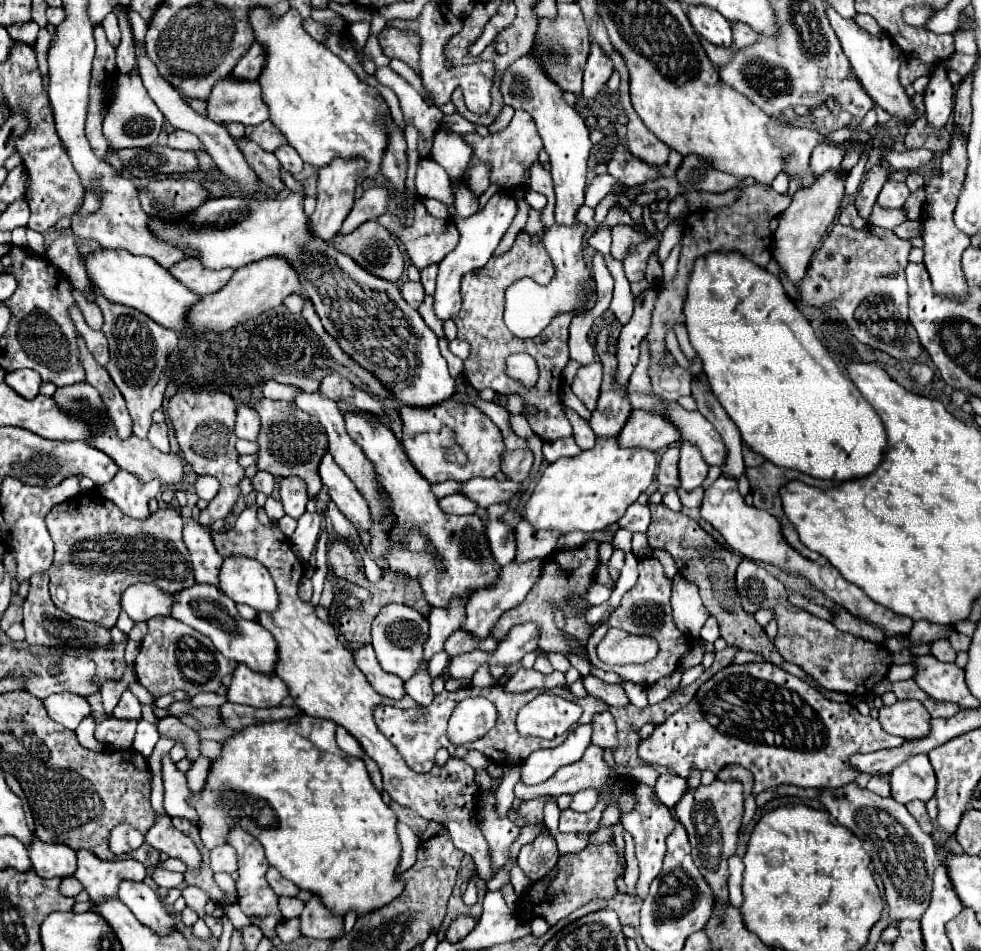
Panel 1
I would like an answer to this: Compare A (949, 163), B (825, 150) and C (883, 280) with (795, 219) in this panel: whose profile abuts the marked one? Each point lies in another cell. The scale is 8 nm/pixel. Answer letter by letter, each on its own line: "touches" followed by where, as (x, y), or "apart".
A: apart
B: touches (826, 170)
C: touches (817, 248)

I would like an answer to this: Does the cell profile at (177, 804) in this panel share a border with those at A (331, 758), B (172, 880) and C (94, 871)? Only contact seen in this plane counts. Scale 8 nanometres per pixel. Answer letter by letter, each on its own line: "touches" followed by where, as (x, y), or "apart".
A: touches (192, 807)
B: apart
C: apart

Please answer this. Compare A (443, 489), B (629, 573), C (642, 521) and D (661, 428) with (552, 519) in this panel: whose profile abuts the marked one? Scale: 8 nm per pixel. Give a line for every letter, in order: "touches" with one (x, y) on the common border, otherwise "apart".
A: apart
B: apart
C: touches (626, 509)
D: touches (633, 447)

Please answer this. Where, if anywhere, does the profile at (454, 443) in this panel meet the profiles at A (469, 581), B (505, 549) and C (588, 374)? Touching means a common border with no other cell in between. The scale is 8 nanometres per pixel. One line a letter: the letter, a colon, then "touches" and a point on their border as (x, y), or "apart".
A: touches (414, 465)
B: apart
C: apart

